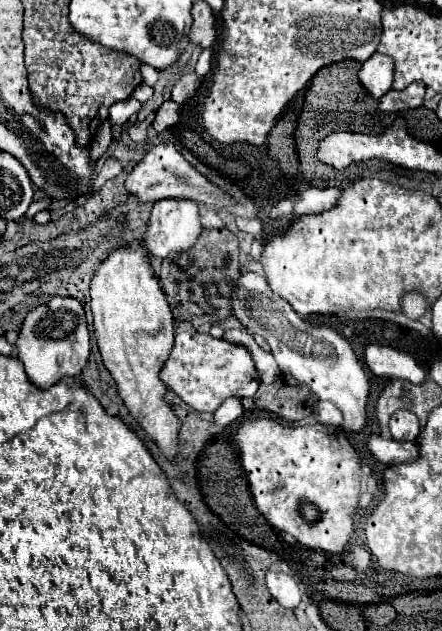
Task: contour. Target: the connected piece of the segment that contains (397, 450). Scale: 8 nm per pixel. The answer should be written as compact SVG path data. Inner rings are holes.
M371 435L367 445L375 455L375 459L381 461L383 465L393 465L399 461L415 461L415 457L419 457L417 441L395 441L395 439L383 439L379 435Z

